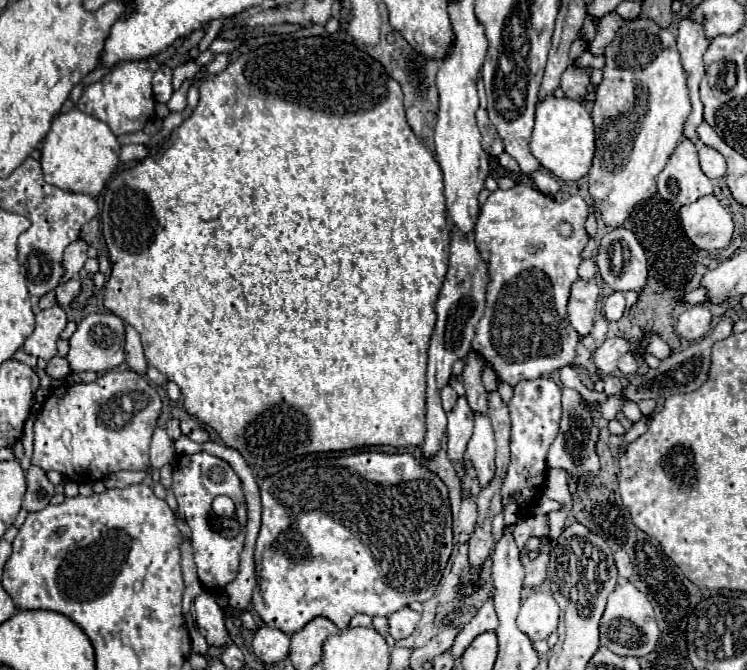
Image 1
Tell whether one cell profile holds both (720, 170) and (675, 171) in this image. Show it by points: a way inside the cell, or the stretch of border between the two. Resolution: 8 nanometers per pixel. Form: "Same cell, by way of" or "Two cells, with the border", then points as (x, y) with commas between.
Two cells, with the border (698, 143), (699, 163), (702, 167), (702, 172), (704, 172), (704, 174), (706, 174), (706, 176), (708, 176), (708, 178), (711, 178), (713, 181)

